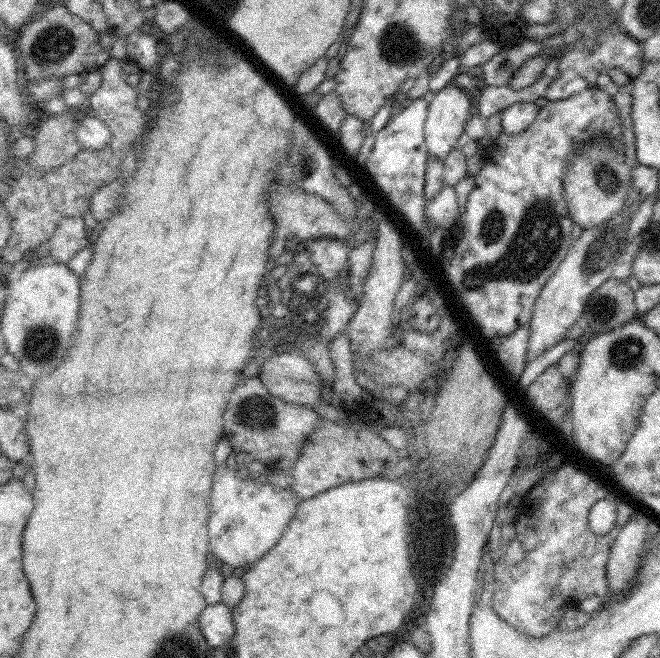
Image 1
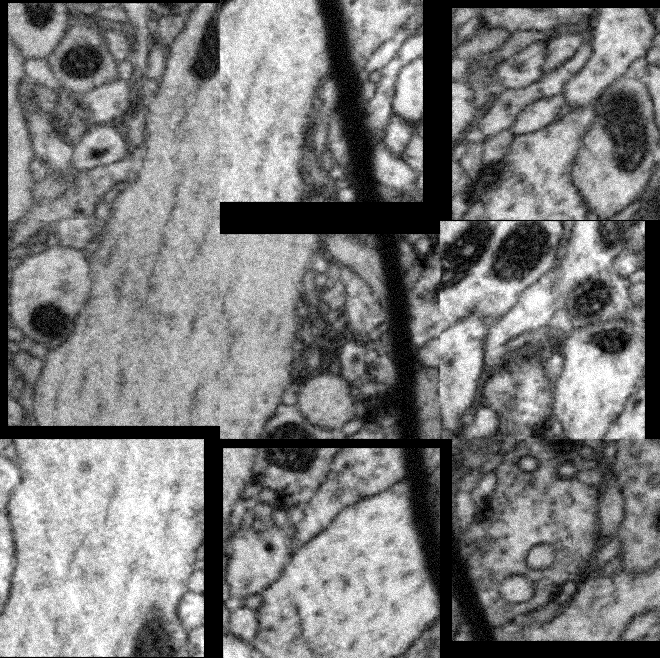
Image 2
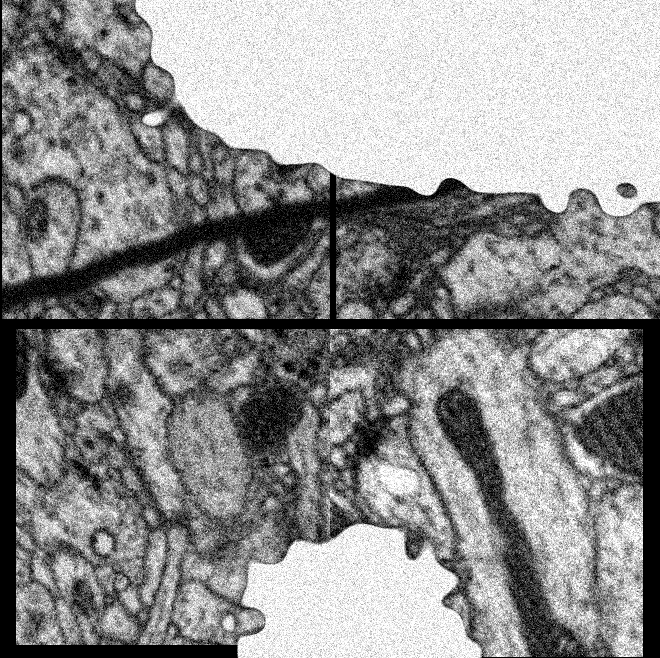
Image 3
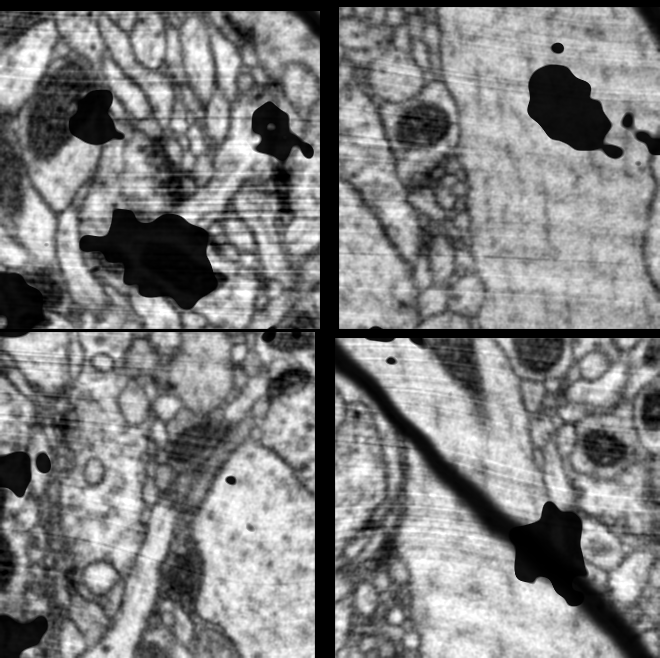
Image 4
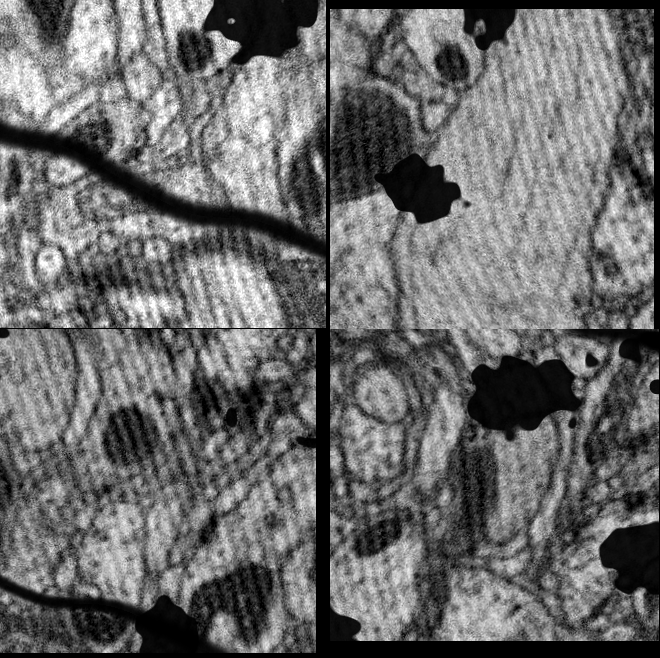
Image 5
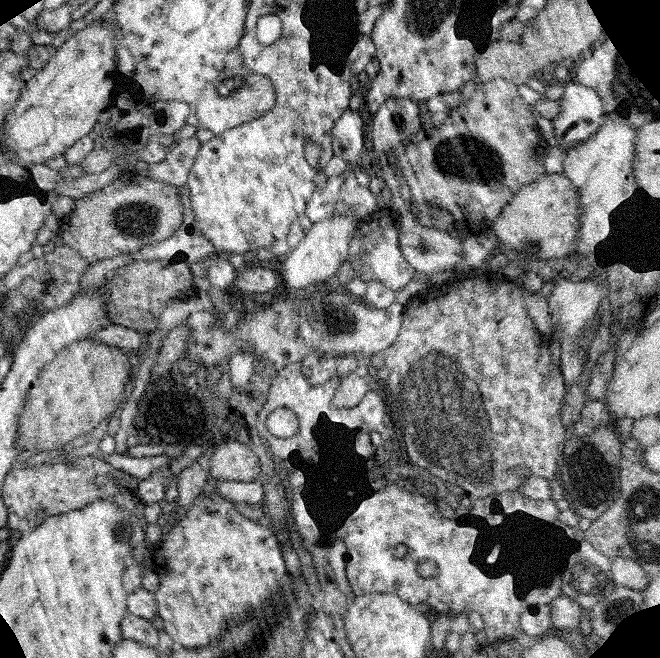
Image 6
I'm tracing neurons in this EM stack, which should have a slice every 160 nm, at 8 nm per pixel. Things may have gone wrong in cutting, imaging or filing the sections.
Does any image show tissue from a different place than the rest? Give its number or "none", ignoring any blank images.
none

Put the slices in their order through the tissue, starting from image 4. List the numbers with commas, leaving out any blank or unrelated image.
4, 2, 1, 5, 3, 6

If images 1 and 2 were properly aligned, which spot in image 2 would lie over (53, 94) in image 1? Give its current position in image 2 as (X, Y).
(76, 112)

